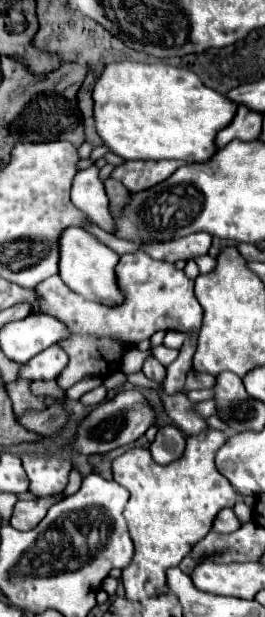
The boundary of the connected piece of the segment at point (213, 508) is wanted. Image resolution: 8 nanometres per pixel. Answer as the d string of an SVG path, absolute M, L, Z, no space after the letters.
M210 428L198 436L188 436L184 456L172 466L158 466L144 448L132 448L112 462L114 480L130 492L124 516L134 542L134 558L122 572L122 584L130 600L166 594L166 570L178 566L194 542L210 532L222 508L236 504L236 490L214 466L214 456L224 442L226 434Z

